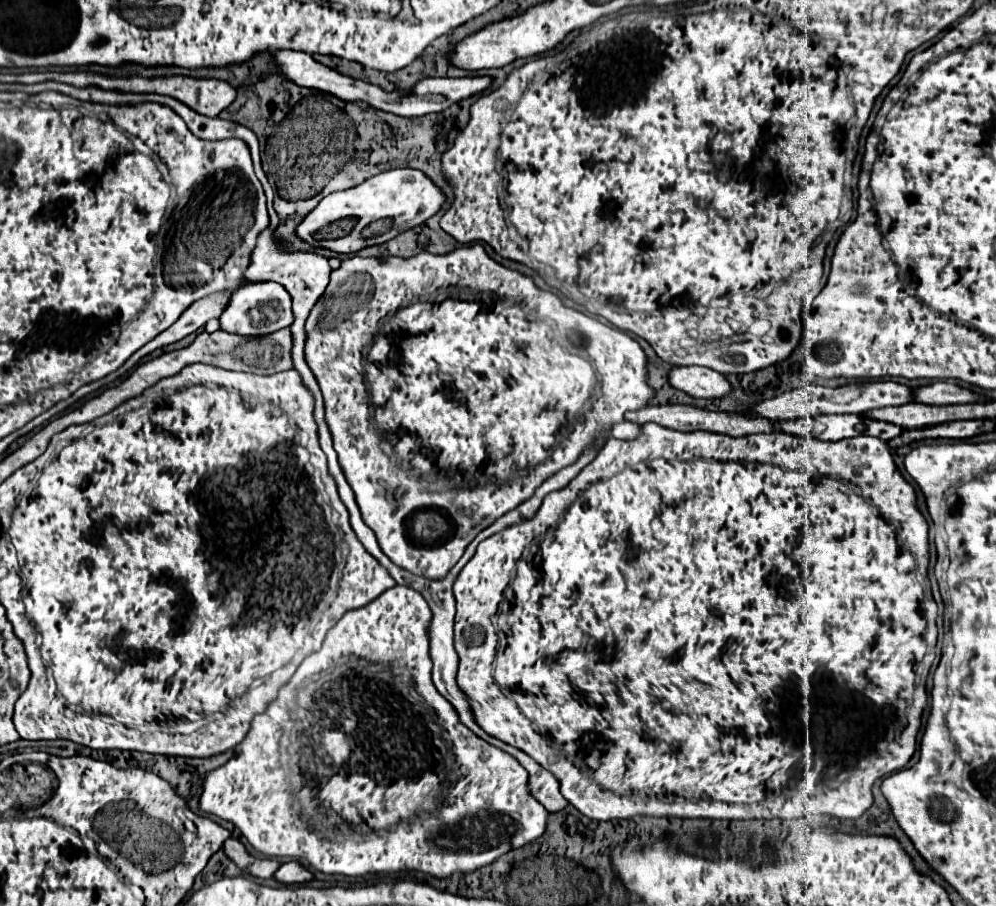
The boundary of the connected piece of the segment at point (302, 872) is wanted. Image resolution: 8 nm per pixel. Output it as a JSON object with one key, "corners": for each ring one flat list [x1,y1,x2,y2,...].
{"corners":[[291,861,291,863,285,863,277,869,275,873,275,879,285,883,285,885,293,885,293,883,307,883,313,879,313,873,309,869,305,869,303,865,299,865,297,861]]}

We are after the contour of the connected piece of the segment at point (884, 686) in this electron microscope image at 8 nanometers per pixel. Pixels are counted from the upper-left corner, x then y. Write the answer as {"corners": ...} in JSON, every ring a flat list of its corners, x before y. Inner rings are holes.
{"corners":[[645,423,641,427,639,437,635,437,631,441,619,441,619,439,611,437,605,443,605,447,599,451,599,455,589,463,589,467,585,467,567,487,553,491,543,499,541,507,537,509,537,513,531,519,525,519,517,525,509,525,509,527,501,529,499,533,495,533,489,539,479,543,475,557,463,567,463,571,459,573,459,577,453,583,453,593,457,599,455,651,459,655,459,669,457,669,455,679,457,679,457,685,463,691,463,695,469,699,469,707,473,711,473,719,477,721,477,725,487,735,521,749,533,761,537,761,541,767,551,771,561,783,563,797,571,805,575,805,581,813,585,813,585,817,589,817,589,819,609,821,609,819,629,819,633,815,707,817,707,819,729,819,729,821,731,819,799,819,805,815,831,815,837,819,857,819,873,803,873,795,871,795,873,783,877,779,893,773,893,771,903,769,915,753,917,731,921,727,921,713,923,713,925,703,927,703,925,679,927,679,927,673,930,672,927,671,929,667,925,667,923,673,921,671,916,673,916,666,921,663,925,655,935,655,938,639,936,625,938,606,932,597,930,582,927,579,927,567,929,567,927,521,917,511,915,489,897,471,885,441,877,441,877,437,851,437,849,441,827,443,827,441,817,441,817,439,789,437,785,433,757,433,757,435,749,435,749,437,725,437,725,435,701,433,701,431,699,433,681,433,681,431,659,427,655,423],[823,475,841,475,847,481,832,476,823,477],[801,559,809,561,809,565,811,565,811,575,807,579,801,575,801,571,797,567,797,561,801,561],[495,603,497,603,499,617,495,613],[493,637,497,637,495,673,493,673]]}

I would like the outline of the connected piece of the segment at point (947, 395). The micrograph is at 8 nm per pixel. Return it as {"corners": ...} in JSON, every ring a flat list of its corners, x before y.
{"corners":[[935,381,925,387,917,387,913,391,913,401,925,403,925,405,953,405,953,403,973,403,979,401,975,393,971,393,965,387,959,387,951,381]]}

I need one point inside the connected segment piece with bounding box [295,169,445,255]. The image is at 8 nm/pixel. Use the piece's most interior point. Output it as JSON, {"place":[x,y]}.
{"place":[406,196]}

